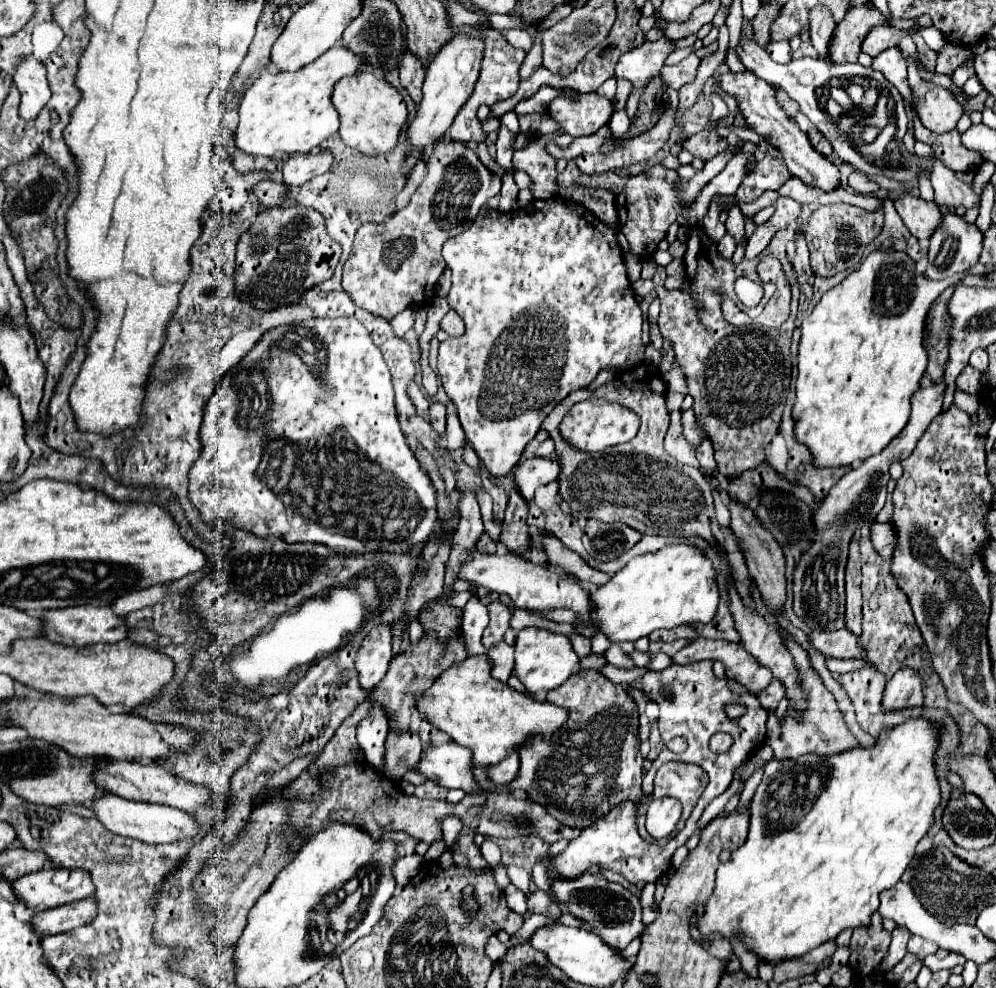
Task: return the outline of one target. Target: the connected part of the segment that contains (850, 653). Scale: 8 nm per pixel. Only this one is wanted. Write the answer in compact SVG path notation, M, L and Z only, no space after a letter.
M848 628L836 632L812 632L810 644L832 658L862 658L864 648L860 646L860 636L854 636Z

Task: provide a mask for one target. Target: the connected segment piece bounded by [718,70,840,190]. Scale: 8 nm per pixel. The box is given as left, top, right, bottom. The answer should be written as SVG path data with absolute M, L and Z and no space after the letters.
M744 70L744 72L726 72L718 78L718 84L720 88L726 92L726 94L732 94L738 104L740 104L740 112L744 112L744 118L748 120L748 124L760 134L760 136L770 136L768 144L776 146L782 156L784 156L784 162L786 162L786 168L798 176L802 182L806 184L812 184L816 188L822 188L822 190L834 190L838 188L838 182L840 182L840 170L834 162L830 162L824 154L820 154L812 144L810 144L810 138L806 132L802 132L794 120L788 120L788 116L784 116L784 112L780 112L780 106L776 104L776 98L774 98L774 88L764 82L762 78L758 78L752 70Z

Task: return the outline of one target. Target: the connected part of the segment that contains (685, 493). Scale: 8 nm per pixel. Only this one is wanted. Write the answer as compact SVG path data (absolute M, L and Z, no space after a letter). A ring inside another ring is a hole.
M640 364L632 370L622 372L622 376L618 376L616 380L608 382L606 386L598 388L596 392L586 392L586 390L576 390L572 392L568 398L562 400L560 406L556 406L550 416L546 416L544 420L544 430L550 432L550 436L556 442L556 452L554 456L560 460L560 496L564 502L570 504L572 514L584 516L584 518L596 518L602 522L624 522L628 526L632 526L634 530L642 532L642 534L664 534L664 536L702 536L708 542L714 542L714 534L710 530L710 522L714 518L714 504L712 504L712 492L710 486L706 484L706 480L702 478L700 470L692 468L692 466L684 466L678 464L666 450L662 444L662 438L668 430L668 412L664 406L664 382L660 378L658 368L650 366L650 364ZM588 398L604 398L608 402L618 402L630 410L634 410L640 416L640 430L638 434L620 446L612 446L612 448L604 448L600 452L584 452L574 448L570 442L566 442L560 434L560 422L562 416L578 402L588 400Z

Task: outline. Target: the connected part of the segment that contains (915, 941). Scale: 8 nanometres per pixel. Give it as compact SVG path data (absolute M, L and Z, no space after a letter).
M910 938L910 942L908 942L908 952L914 952L920 958L934 954L936 950L938 950L938 946L934 946L932 942L928 942L924 938Z

